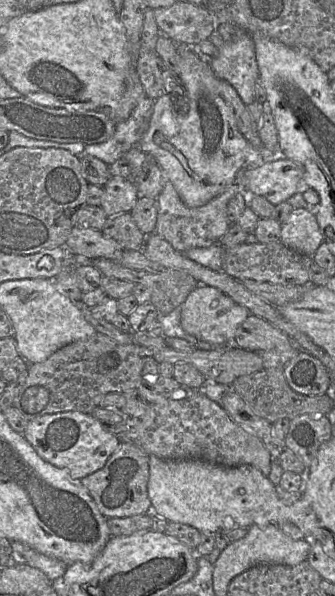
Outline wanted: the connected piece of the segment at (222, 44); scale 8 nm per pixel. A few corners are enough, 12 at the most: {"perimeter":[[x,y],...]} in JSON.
{"perimeter":[[215,30],[210,60],[245,105],[259,70],[250,34],[226,40]]}

